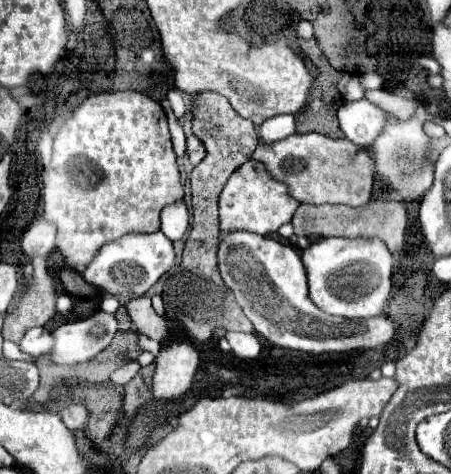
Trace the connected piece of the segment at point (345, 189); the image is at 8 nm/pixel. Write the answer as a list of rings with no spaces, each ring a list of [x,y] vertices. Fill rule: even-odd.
[[[323,133],[291,135],[283,141],[273,143],[273,147],[259,147],[253,159],[265,163],[267,171],[277,179],[287,183],[291,195],[301,203],[343,203],[351,207],[361,207],[371,199],[373,189],[373,161],[365,147],[351,143],[349,139],[331,139]]]

